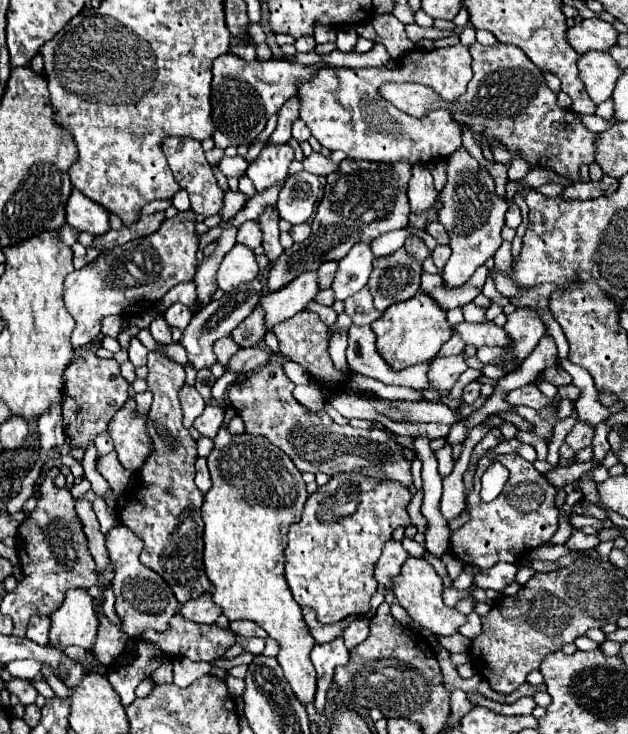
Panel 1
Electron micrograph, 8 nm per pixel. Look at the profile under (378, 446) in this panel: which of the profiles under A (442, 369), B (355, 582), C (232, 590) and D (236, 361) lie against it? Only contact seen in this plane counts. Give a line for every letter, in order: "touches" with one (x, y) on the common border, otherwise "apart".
A: apart
B: touches (370, 476)
C: touches (278, 448)
D: touches (256, 368)

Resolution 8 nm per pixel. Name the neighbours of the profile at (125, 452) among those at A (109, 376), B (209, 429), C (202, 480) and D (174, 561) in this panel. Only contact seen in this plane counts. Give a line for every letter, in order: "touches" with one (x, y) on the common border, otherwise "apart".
A: touches (116, 412)
B: apart
C: apart
D: touches (150, 442)

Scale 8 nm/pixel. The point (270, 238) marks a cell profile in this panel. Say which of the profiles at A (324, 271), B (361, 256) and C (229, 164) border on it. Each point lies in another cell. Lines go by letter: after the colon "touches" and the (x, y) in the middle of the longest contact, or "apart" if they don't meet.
A: apart
B: apart
C: apart

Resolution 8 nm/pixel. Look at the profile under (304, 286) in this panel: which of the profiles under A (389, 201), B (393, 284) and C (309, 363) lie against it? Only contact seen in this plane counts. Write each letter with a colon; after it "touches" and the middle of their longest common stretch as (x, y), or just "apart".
A: touches (291, 280)
B: apart
C: touches (288, 318)

